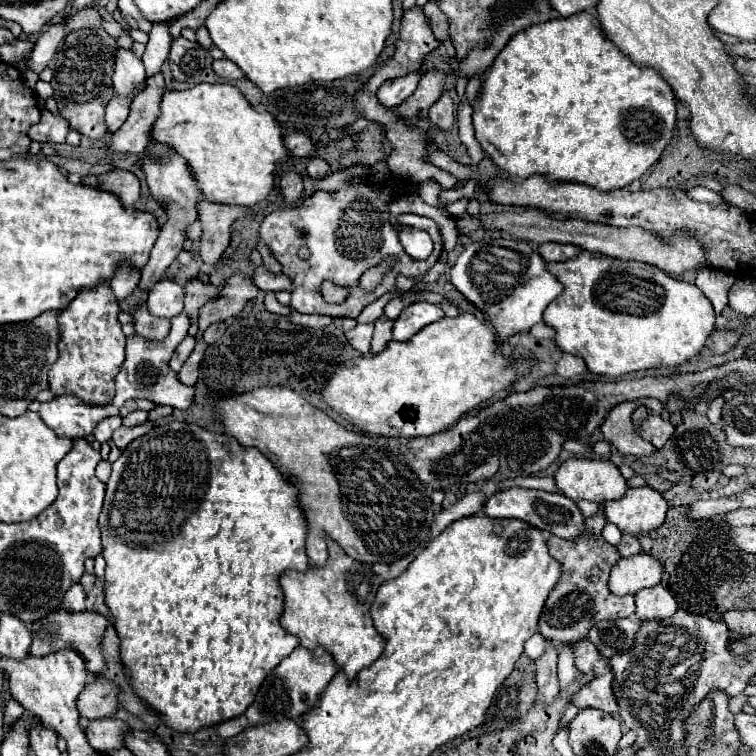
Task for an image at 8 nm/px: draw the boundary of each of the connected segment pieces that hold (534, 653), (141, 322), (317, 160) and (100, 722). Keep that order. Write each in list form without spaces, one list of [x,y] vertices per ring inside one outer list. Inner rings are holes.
[[[538,632],[526,642],[526,646],[524,646],[524,652],[532,658],[532,660],[536,660],[544,650],[546,650],[546,646],[548,646],[548,640],[544,638],[544,636],[540,636]]]
[[[138,302],[134,306],[132,316],[134,316],[134,328],[136,328],[136,332],[140,332],[144,338],[164,340],[164,336],[170,332],[170,322],[152,316],[148,312],[146,302]]]
[[[312,154],[312,156],[308,158],[308,162],[306,162],[306,174],[308,174],[308,176],[312,176],[312,178],[322,178],[322,176],[326,176],[326,174],[330,174],[330,172],[332,172],[332,168],[330,168],[320,156]]]
[[[98,718],[98,720],[90,720],[84,734],[94,750],[114,750],[124,746],[120,744],[120,736],[124,736],[124,728],[128,728],[128,724],[118,718]]]

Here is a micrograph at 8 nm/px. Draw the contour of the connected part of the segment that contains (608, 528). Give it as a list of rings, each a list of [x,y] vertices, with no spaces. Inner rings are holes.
[[[608,522],[608,524],[604,526],[604,530],[602,530],[602,536],[606,538],[606,542],[608,542],[608,544],[616,546],[616,544],[620,542],[620,538],[622,538],[622,532],[620,532],[614,524],[610,524],[610,522]]]

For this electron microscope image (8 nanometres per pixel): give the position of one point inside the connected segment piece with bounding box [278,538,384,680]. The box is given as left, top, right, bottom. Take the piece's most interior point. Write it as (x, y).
(327, 606)

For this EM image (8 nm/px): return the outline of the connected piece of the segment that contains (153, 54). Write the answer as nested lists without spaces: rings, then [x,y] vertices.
[[[154,24],[150,30],[150,42],[146,44],[146,52],[142,56],[142,62],[146,66],[146,78],[160,72],[164,60],[168,58],[172,38],[168,34],[168,24]]]

